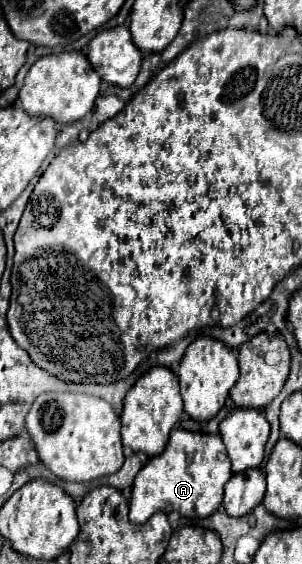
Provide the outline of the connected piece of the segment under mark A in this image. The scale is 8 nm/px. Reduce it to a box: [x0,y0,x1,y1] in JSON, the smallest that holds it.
[130,428,232,524]

